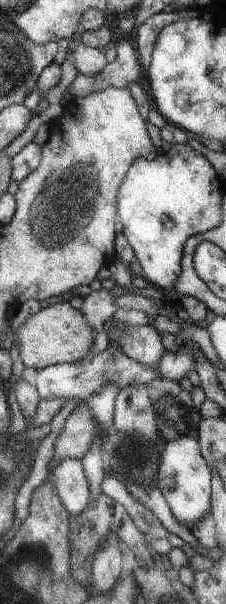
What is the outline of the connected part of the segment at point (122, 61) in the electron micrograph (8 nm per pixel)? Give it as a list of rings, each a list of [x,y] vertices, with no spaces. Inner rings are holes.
[[[130,38],[115,40],[115,47],[117,58],[111,64],[107,64],[100,74],[87,78],[79,73],[73,80],[67,90],[74,99],[88,96],[108,87],[126,88],[130,84],[139,83],[144,70],[136,47],[130,42]]]

